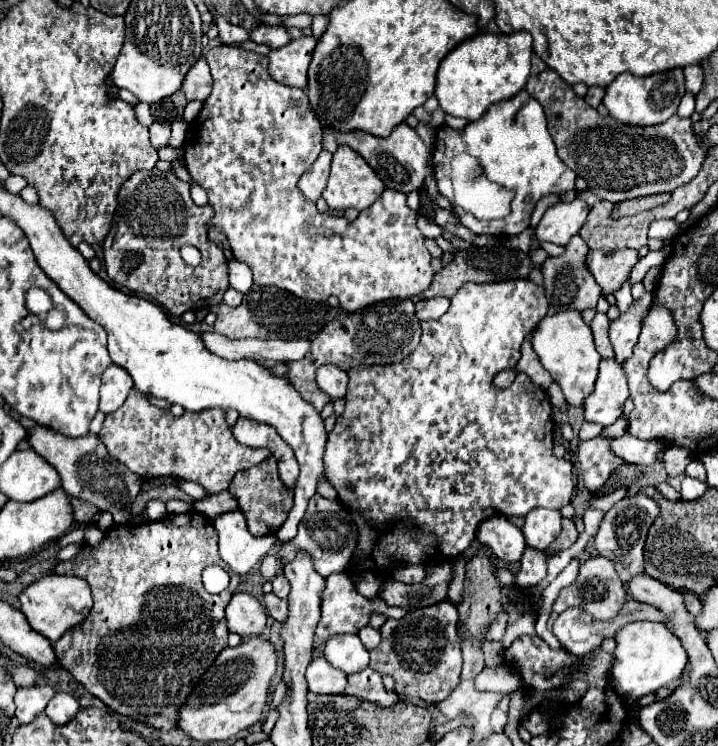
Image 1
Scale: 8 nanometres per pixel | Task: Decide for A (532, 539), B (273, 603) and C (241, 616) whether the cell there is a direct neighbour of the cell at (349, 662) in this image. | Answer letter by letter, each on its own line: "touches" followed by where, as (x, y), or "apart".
A: apart
B: apart
C: apart

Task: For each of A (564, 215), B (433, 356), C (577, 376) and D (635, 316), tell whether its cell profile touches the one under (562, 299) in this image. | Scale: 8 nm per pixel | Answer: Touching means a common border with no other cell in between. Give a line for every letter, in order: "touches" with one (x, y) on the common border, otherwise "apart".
A: touches (570, 238)
B: touches (546, 299)
C: touches (564, 310)
D: apart

